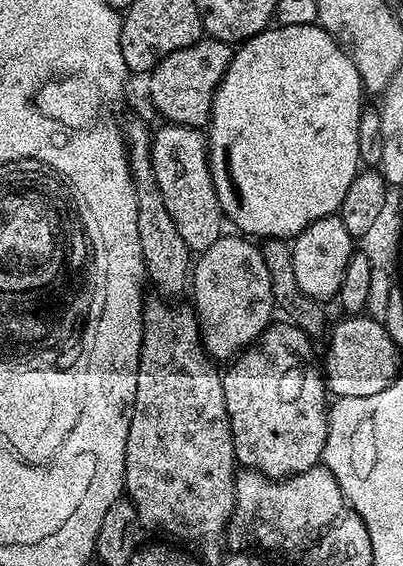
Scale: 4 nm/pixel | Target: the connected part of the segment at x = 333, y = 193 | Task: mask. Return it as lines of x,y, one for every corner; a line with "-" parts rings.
314,24
312,26
278,26
274,25
272,28
264,30
263,33
255,35
253,38
248,38
243,43
240,43
234,49
233,59
229,62
227,72
223,76
223,80
219,84
219,88
213,97
213,111
209,114
209,125
207,127
207,143
208,143
208,160
210,168
210,176
213,178
215,192
218,196
218,204
221,206
221,213
226,219
229,218
238,226
240,233
245,236
252,236
257,240
268,240
270,238
279,238
282,240
292,240
305,231
311,223
320,218
327,218
336,215
340,211
343,204
343,196
347,196
347,188
351,188
351,180
355,180
355,176
359,173
361,162
361,98
363,99
363,87
361,84
361,77
355,68
355,64
345,53
340,42
336,38
332,38
326,30
322,30
320,25

